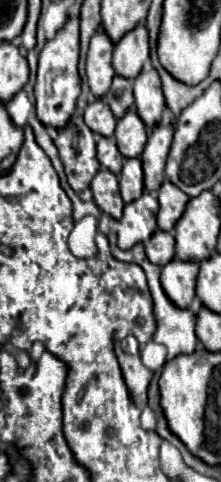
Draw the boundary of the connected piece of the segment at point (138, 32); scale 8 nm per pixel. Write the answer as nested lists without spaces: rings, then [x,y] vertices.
[[[138,24],[134,30],[122,36],[114,48],[114,70],[124,78],[134,78],[150,56],[150,38],[146,24]]]

